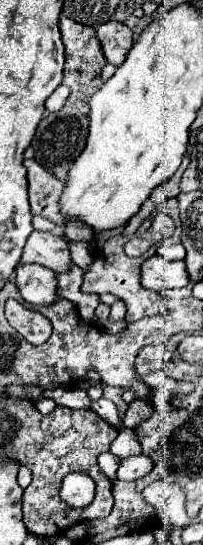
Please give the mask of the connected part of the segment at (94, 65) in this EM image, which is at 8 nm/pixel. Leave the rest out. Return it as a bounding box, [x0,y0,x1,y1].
[32,16,106,182]

